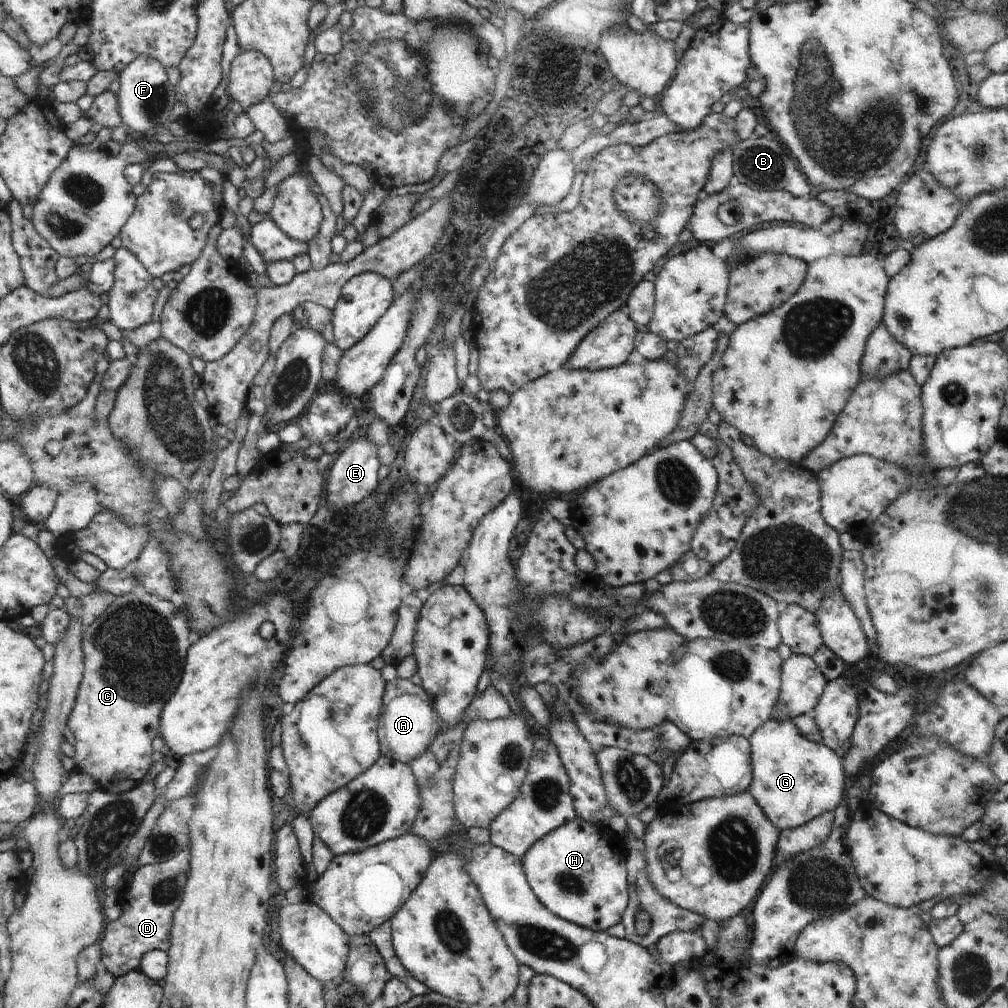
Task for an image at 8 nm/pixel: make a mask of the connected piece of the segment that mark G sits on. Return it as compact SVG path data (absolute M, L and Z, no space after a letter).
M778 710L775 716L766 720L747 740L751 750L751 784L747 792L764 812L764 815L775 825L779 831L794 829L807 824L808 820L822 815L822 812L836 812L837 807L846 796L848 778L843 770L842 760L833 754L825 745L815 744L800 734L793 719L788 717L784 710Z

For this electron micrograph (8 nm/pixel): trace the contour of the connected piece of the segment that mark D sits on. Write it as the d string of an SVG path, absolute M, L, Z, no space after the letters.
M184 848L177 856L171 860L146 865L138 868L134 873L133 880L129 882L129 888L122 888L127 900L124 900L124 912L116 922L107 922L103 930L102 938L98 944L101 951L101 959L110 975L122 977L131 971L139 971L140 962L143 957L152 950L159 949L168 951L171 948L171 929L174 912L180 907L183 900L184 888L188 881L190 869L191 851Z

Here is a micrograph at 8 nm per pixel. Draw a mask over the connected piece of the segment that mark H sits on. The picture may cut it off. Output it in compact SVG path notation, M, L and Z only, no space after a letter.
M577 817L538 840L521 862L530 889L549 912L598 933L619 924L627 908L629 895L625 856L621 836L606 826Z

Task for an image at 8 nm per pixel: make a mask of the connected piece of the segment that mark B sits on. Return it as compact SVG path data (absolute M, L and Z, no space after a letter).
M773 135L742 141L731 154L733 157L734 182L739 182L746 187L758 191L785 191L795 198L809 200L815 195L815 190L799 171L797 162L791 152L783 146Z

